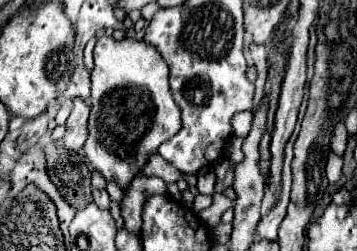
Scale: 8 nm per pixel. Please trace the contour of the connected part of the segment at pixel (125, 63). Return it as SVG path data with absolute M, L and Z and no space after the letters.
M100 37L94 47L90 103L92 103L92 113L88 121L90 133L84 143L86 161L94 171L100 171L106 181L114 181L122 191L126 191L132 179L148 163L148 157L156 153L156 149L166 139L172 139L180 131L180 111L168 87L168 65L164 63L156 47L146 45L144 41L134 39L114 41L112 37Z

